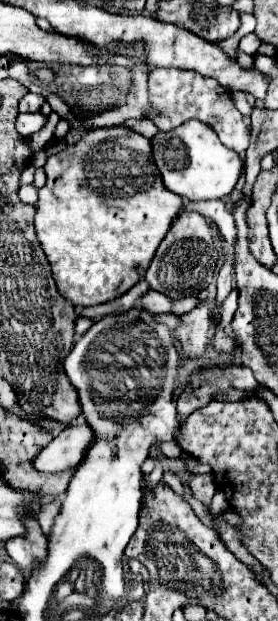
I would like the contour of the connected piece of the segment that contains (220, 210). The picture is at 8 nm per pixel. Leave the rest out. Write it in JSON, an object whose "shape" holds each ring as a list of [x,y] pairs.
{"shape":[[[201,200],[189,201],[185,203],[183,210],[197,210],[199,214],[203,214],[207,220],[211,220],[221,236],[233,244],[233,236],[235,236],[235,222],[233,222],[233,214],[227,210],[223,200]]]}

